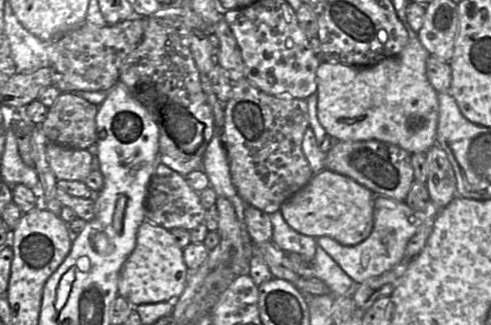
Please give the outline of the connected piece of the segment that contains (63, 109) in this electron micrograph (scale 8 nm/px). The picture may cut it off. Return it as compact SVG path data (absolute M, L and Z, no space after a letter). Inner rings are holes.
M60 92L47 109L45 119L36 125L49 141L63 146L87 149L97 140L95 118L98 106L69 92Z

